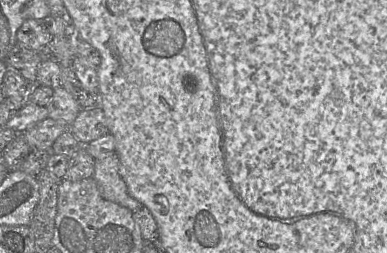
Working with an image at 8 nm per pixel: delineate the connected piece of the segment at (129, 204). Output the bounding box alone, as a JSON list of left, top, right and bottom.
[92,154,143,210]

